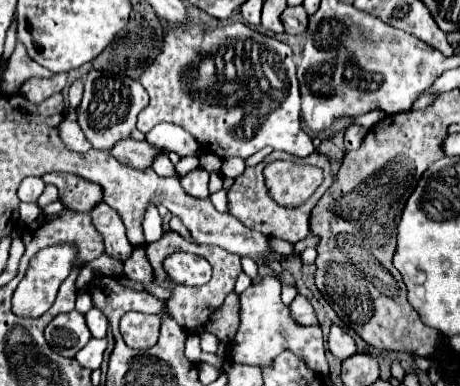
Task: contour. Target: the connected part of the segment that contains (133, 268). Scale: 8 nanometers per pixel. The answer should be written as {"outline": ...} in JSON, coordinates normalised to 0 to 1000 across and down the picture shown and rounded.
{"outline":[[[307,640],[293,645],[267,687],[272,687],[272,712],[280,712],[293,728],[307,728],[328,764],[337,764],[350,780],[359,780],[367,769],[367,749],[333,733],[333,697],[315,666],[315,645],[307,645]]]}

